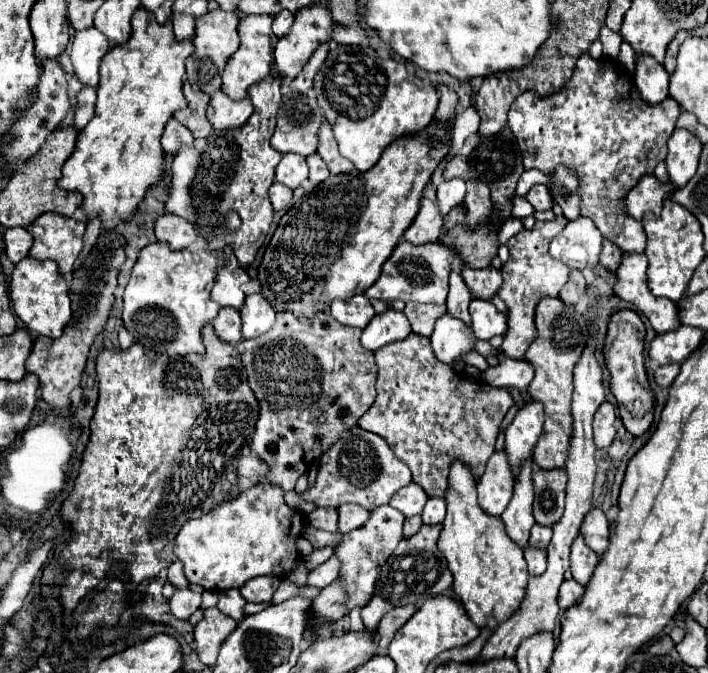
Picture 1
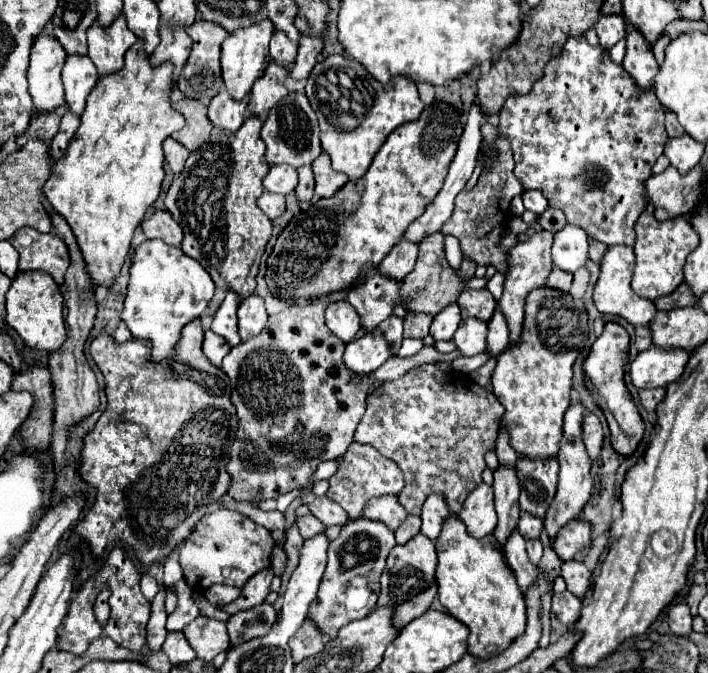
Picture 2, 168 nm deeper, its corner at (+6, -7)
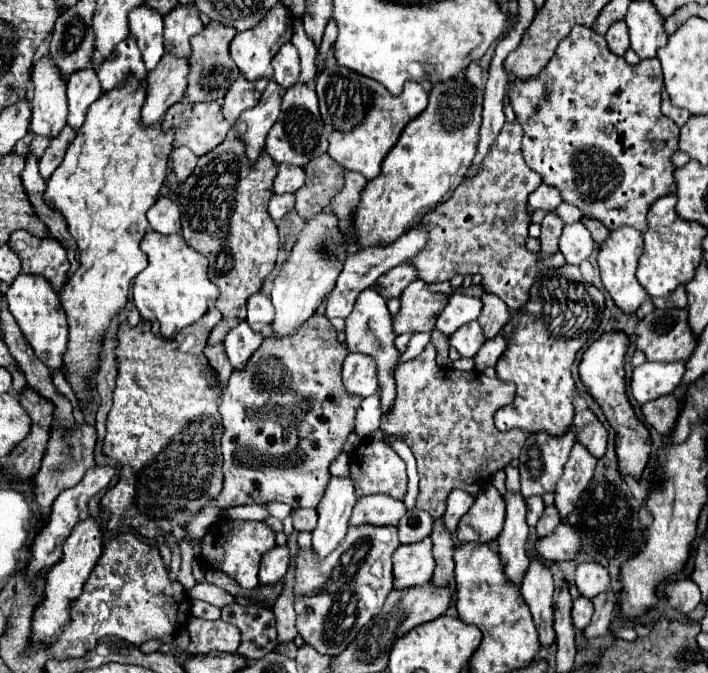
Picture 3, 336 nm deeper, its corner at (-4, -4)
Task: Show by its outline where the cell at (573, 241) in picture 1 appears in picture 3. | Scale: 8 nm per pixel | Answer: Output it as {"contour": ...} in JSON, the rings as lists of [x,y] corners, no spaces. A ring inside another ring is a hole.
{"contour":[[[577,221],[563,227],[563,235],[559,239],[559,251],[571,265],[579,265],[583,259],[587,259],[593,253],[595,241],[591,239],[587,227]]]}

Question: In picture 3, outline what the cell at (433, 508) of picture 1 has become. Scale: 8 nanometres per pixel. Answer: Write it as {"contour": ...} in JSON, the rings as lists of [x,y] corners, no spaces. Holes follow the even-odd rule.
{"contour":[[[455,489],[453,493],[449,493],[449,497],[447,497],[447,511],[443,515],[443,521],[445,521],[445,525],[447,525],[447,529],[451,533],[455,533],[455,527],[457,527],[459,519],[469,511],[469,507],[473,503],[475,503],[475,497],[471,497],[463,489]]]}

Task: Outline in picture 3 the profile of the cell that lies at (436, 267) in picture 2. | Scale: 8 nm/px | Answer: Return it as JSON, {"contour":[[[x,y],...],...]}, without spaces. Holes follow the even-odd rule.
{"contour":[[[417,279],[401,293],[401,311],[393,317],[393,331],[397,335],[431,331],[445,305],[447,295],[431,293],[427,283]]]}

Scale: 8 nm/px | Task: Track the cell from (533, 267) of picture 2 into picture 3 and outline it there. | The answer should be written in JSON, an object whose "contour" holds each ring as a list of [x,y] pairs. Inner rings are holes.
{"contour":[[[547,211],[545,219],[541,223],[541,237],[539,237],[539,241],[541,241],[541,257],[551,255],[551,253],[555,253],[559,249],[557,243],[559,243],[563,225],[565,223],[559,221],[559,217],[557,217],[555,211]]]}

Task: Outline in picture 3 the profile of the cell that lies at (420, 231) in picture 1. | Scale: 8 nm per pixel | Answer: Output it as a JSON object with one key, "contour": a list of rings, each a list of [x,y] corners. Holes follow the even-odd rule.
{"contour":[[[401,263],[379,277],[379,281],[375,283],[375,291],[385,299],[393,299],[399,297],[411,281],[415,281],[415,269],[409,263]]]}

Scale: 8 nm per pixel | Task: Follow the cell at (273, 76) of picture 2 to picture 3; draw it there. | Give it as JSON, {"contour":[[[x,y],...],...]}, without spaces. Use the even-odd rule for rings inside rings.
{"contour":[[[269,81],[259,103],[253,109],[243,111],[233,125],[235,137],[245,145],[251,165],[259,159],[265,147],[265,137],[281,113],[281,91],[283,89],[275,81]]]}

